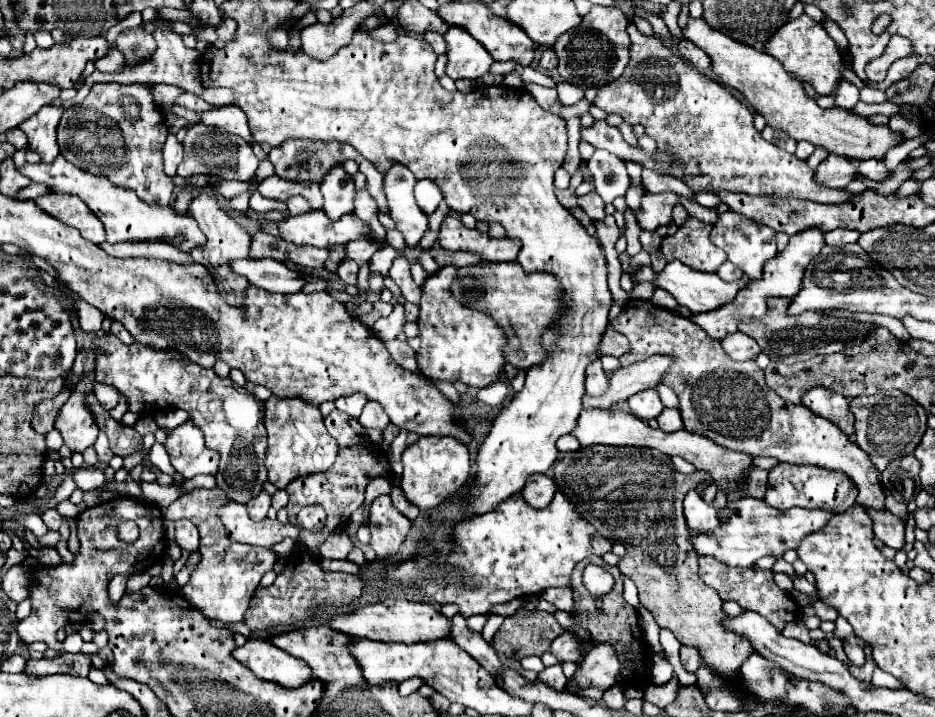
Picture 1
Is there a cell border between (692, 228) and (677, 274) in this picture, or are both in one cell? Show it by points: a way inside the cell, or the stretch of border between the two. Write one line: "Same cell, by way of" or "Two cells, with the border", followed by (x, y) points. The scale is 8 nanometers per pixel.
Two cells, with the border (667, 263), (679, 260), (683, 265), (687, 265), (687, 267), (690, 267), (691, 269), (696, 269), (697, 271), (707, 273), (717, 272)

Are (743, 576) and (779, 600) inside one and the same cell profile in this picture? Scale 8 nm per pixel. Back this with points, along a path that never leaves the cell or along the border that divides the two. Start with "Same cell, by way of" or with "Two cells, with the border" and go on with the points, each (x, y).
Same cell, by way of (754, 602)

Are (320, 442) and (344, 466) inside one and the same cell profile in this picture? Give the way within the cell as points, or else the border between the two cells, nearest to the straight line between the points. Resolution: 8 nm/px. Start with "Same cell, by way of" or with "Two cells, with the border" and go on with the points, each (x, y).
Two cells, with the border (285, 490), (297, 479), (327, 471), (336, 461), (338, 453), (337, 442), (329, 435), (323, 418)

